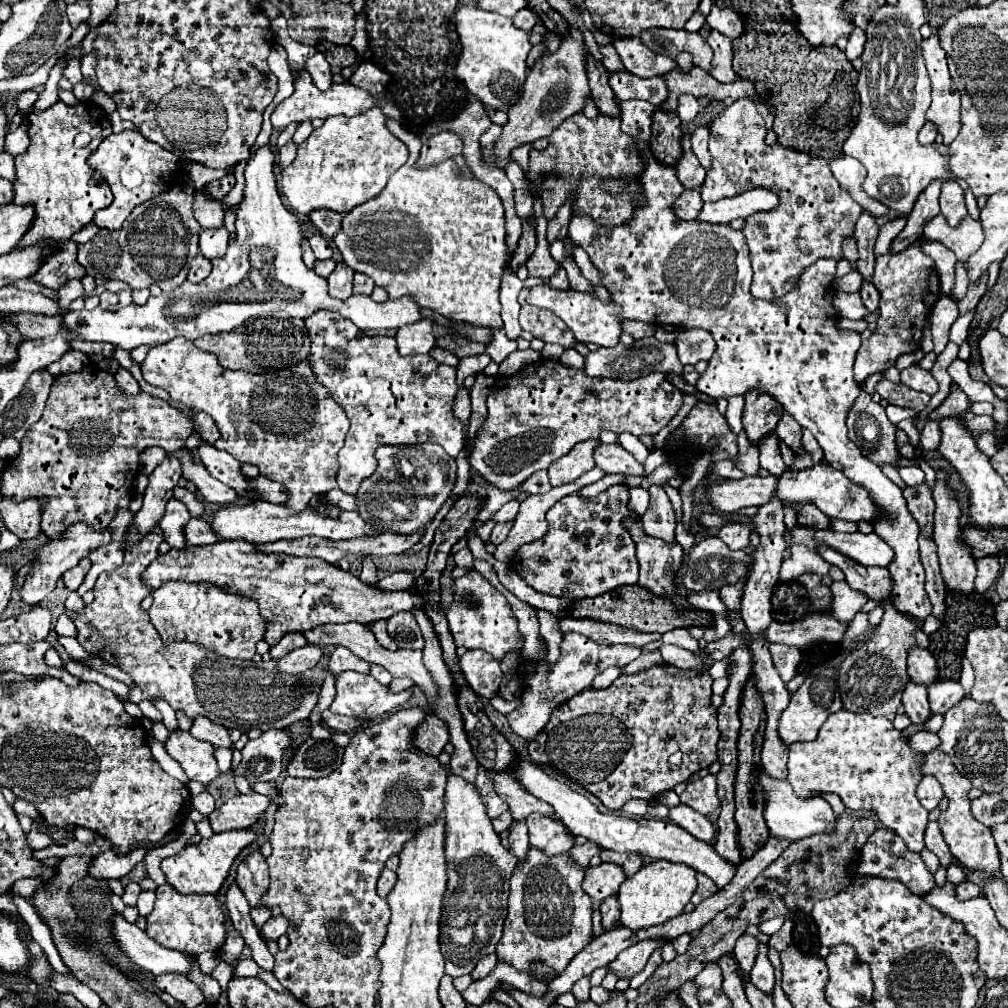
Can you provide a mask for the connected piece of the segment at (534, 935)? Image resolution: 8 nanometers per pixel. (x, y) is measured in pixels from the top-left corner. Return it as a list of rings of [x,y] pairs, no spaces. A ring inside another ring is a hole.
[[[533,846],[527,858],[517,864],[511,876],[509,906],[503,936],[497,946],[497,958],[509,962],[517,970],[527,972],[533,960],[543,960],[561,974],[571,958],[591,942],[591,898],[583,892],[583,866],[571,862],[571,854],[547,856]]]

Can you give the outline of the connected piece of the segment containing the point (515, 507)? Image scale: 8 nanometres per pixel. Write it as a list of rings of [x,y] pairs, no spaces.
[[[511,500],[511,502],[507,502],[507,504],[493,516],[493,520],[495,520],[495,522],[509,522],[509,520],[513,520],[513,518],[517,516],[517,512],[519,512],[519,504],[521,504],[521,500]]]

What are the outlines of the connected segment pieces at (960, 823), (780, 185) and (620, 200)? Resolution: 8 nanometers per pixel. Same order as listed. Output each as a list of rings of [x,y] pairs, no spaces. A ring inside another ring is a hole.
[[[933,750],[933,752],[929,752],[925,756],[923,774],[933,774],[939,780],[939,784],[941,784],[941,788],[945,792],[945,798],[949,798],[949,808],[939,816],[939,826],[941,826],[941,832],[945,836],[945,842],[951,848],[951,854],[967,870],[981,870],[981,872],[985,872],[989,876],[997,876],[1001,862],[999,862],[999,852],[997,852],[993,834],[991,834],[991,830],[987,826],[977,822],[971,816],[971,810],[969,810],[971,808],[971,800],[967,798],[967,792],[971,790],[969,778],[959,774],[957,768],[953,766],[951,758],[947,758],[947,754],[943,754],[941,750]]]
[[[749,98],[735,100],[721,110],[709,124],[709,132],[711,166],[701,186],[703,202],[731,198],[759,186],[779,194],[779,206],[775,206],[775,210],[751,214],[751,218],[745,218],[741,230],[749,246],[749,256],[751,250],[761,250],[751,260],[751,294],[755,298],[773,300],[787,294],[795,288],[801,272],[819,258],[833,256],[835,262],[843,260],[843,240],[853,236],[855,222],[863,210],[833,178],[827,160],[783,148],[781,144],[767,146],[765,122]],[[813,250],[817,250],[817,254]]]
[[[573,114],[567,118],[553,134],[549,136],[549,146],[543,152],[533,150],[529,158],[529,180],[537,184],[537,192],[543,200],[545,218],[551,220],[559,206],[565,202],[567,194],[577,188],[577,200],[573,204],[573,212],[587,212],[593,216],[595,222],[603,226],[619,226],[631,220],[633,202],[637,200],[637,182],[631,180],[641,174],[641,158],[637,156],[635,148],[629,150],[631,138],[621,132],[619,118],[599,114],[597,118],[589,120],[583,114]],[[603,178],[629,178],[627,188],[621,194],[603,192]]]

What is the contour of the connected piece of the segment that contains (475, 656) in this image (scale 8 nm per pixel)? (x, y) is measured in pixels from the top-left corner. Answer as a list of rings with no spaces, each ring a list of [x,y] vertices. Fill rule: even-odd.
[[[467,650],[459,660],[461,672],[467,678],[471,690],[481,698],[493,698],[501,686],[503,672],[499,662],[485,650]]]

